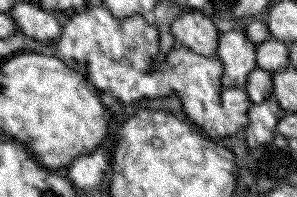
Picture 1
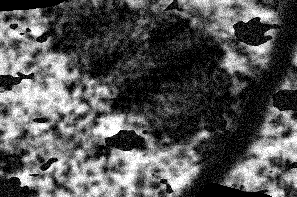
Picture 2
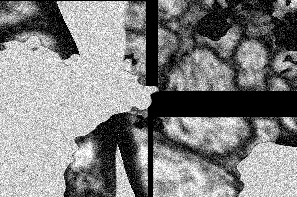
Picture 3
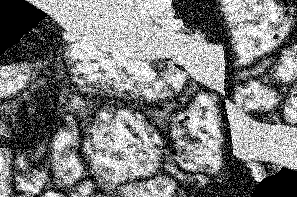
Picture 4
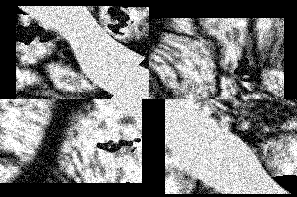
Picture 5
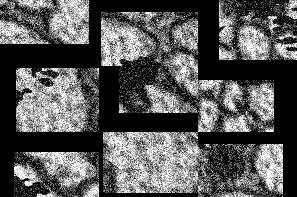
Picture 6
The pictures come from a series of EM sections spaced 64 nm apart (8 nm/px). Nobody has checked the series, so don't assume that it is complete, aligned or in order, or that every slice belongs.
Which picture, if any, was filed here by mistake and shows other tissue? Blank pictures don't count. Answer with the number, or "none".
2

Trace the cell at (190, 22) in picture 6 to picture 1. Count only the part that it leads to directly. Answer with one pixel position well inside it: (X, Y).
(193, 29)

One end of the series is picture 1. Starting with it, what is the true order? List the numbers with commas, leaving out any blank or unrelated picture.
1, 4, 5, 3, 6

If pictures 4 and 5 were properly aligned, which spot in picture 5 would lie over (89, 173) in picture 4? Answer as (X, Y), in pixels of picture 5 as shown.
(218, 72)

